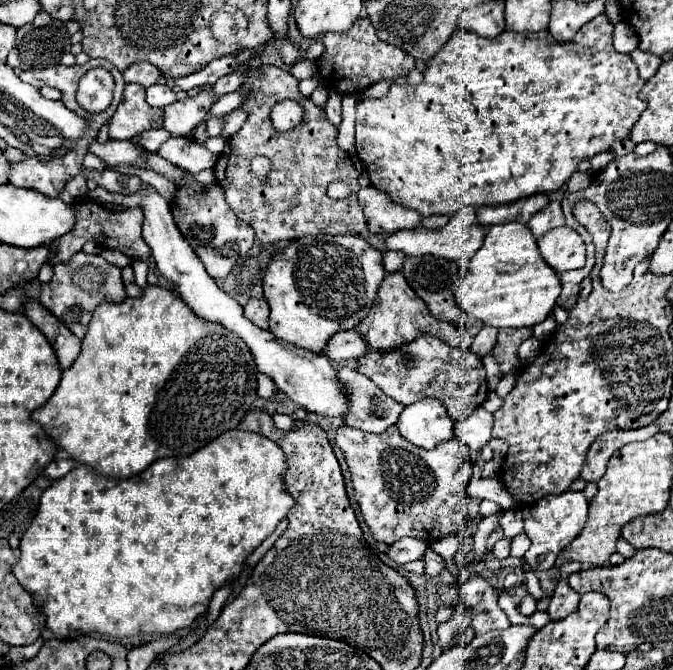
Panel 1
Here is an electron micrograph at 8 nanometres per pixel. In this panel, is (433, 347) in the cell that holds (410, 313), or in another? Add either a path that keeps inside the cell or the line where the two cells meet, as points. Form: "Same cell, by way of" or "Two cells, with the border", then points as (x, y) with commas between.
Two cells, with the border (368, 351), (391, 352), (391, 350), (413, 342), (419, 336), (426, 335), (437, 337), (453, 348), (460, 348), (461, 350), (471, 349)

